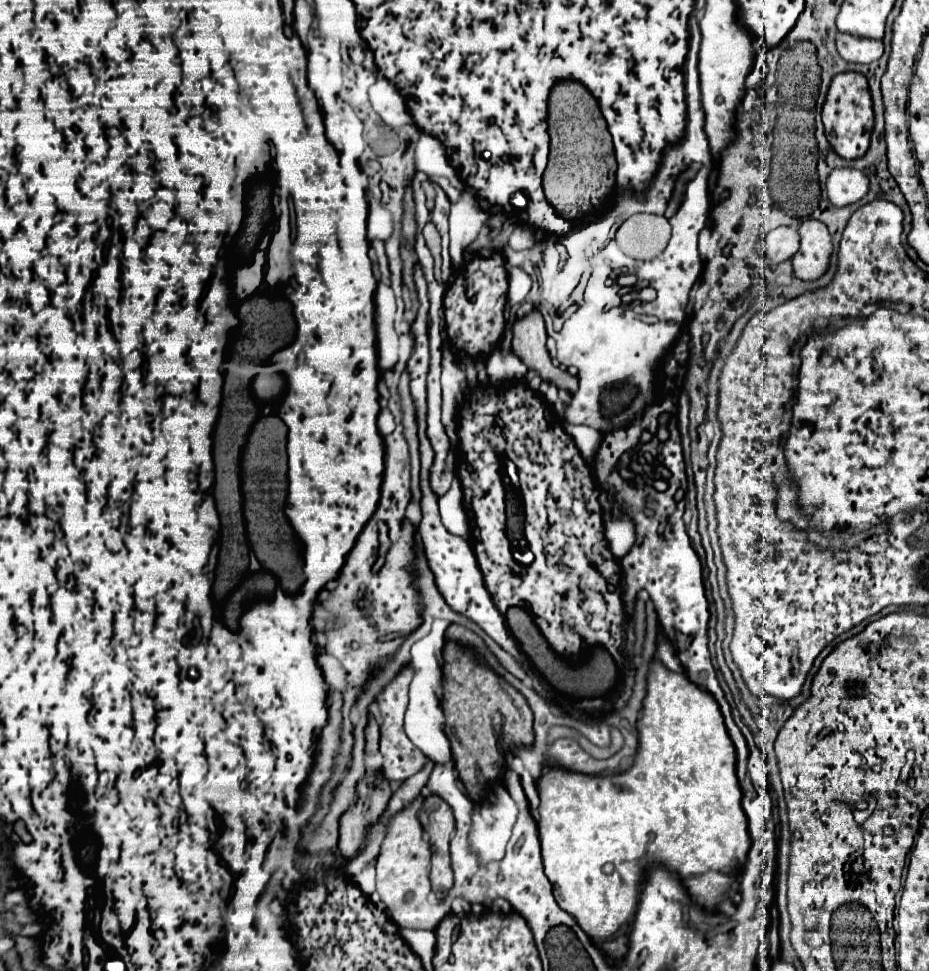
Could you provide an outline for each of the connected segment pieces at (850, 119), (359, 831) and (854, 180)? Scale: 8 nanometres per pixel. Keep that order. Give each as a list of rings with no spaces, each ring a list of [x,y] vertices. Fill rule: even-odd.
[[[848,71],[832,79],[826,93],[826,101],[822,105],[822,123],[830,145],[842,159],[860,159],[866,153],[874,127],[874,113],[868,83],[862,73]]]
[[[364,781],[358,783],[356,803],[340,817],[338,849],[344,857],[352,857],[362,849],[364,829],[380,817],[380,813],[388,803],[386,797],[388,793],[382,793],[380,785],[368,785]]]
[[[842,167],[842,169],[834,169],[828,175],[826,193],[828,193],[828,201],[836,207],[844,207],[862,199],[866,191],[868,191],[868,177],[858,169]]]

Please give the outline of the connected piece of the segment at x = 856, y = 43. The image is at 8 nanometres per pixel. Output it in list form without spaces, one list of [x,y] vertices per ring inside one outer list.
[[[846,33],[836,35],[836,49],[840,57],[844,57],[848,63],[872,63],[882,57],[882,41],[878,39],[864,39],[854,37]]]

